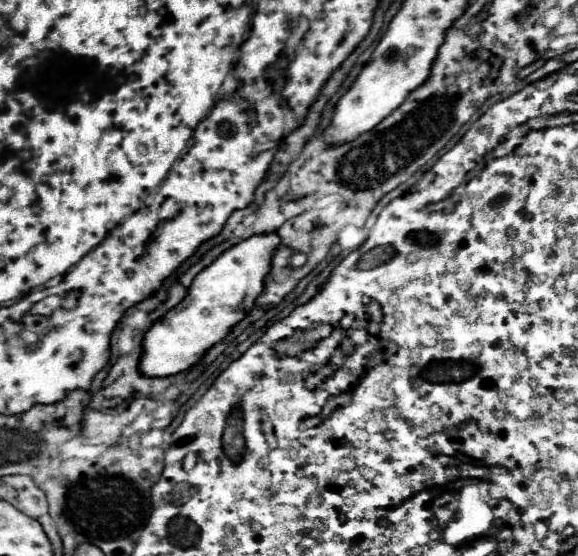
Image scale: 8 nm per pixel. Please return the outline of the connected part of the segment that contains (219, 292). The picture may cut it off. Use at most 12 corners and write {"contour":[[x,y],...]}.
{"contour":[[276,232],[228,248],[146,332],[140,372],[190,370],[250,314]]}

